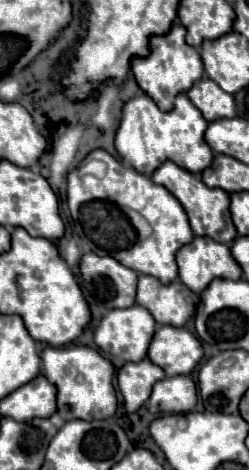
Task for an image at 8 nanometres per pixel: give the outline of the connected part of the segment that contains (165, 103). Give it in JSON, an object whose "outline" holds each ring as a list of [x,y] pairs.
{"outline":[[[176,24],[170,28],[164,36],[152,36],[150,40],[150,54],[146,58],[134,58],[132,60],[132,72],[136,76],[138,86],[158,104],[160,110],[170,110],[174,106],[174,98],[180,92],[186,92],[196,80],[202,78],[204,66],[200,60],[200,54],[186,44],[184,40],[186,28]]]}

